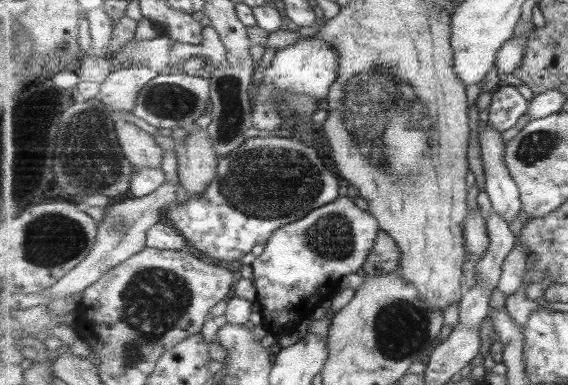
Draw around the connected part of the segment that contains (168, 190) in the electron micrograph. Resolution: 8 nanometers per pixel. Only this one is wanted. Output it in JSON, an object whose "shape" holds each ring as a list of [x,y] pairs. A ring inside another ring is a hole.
{"shape":[[[177,142],[175,148],[166,151],[162,168],[167,178],[164,184],[152,195],[143,198],[129,195],[123,199],[111,201],[109,206],[106,206],[106,215],[96,221],[98,233],[94,249],[80,265],[77,265],[69,274],[66,274],[55,286],[45,291],[45,295],[49,296],[50,302],[70,294],[84,292],[86,288],[93,286],[112,268],[119,266],[123,261],[129,260],[131,256],[148,247],[147,232],[161,222],[161,217],[165,215],[166,210],[174,205],[175,200],[177,200],[177,184],[180,184],[179,156],[177,156],[179,144]]]}

